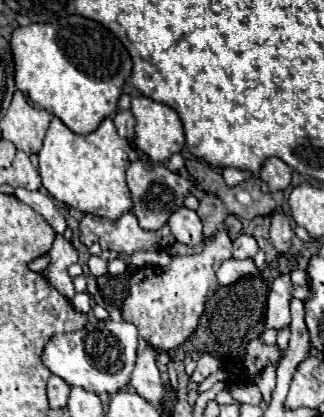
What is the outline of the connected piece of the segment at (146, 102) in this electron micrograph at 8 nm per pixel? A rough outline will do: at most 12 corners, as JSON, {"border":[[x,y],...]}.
{"border":[[132,98],[136,144],[154,162],[184,148],[182,122],[170,106]]}

